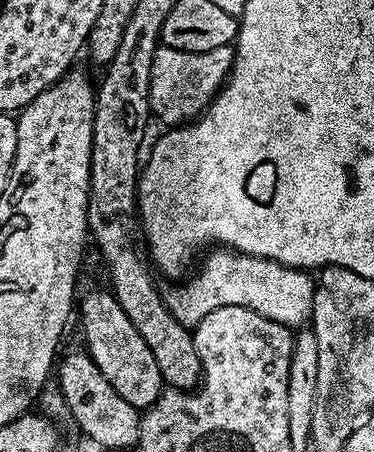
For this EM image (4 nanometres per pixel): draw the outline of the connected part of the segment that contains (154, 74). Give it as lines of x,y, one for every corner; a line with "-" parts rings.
159,45
151,69
151,113
167,124
186,124
199,117
211,105
235,62
231,46
213,48
213,52
181,52
177,48

